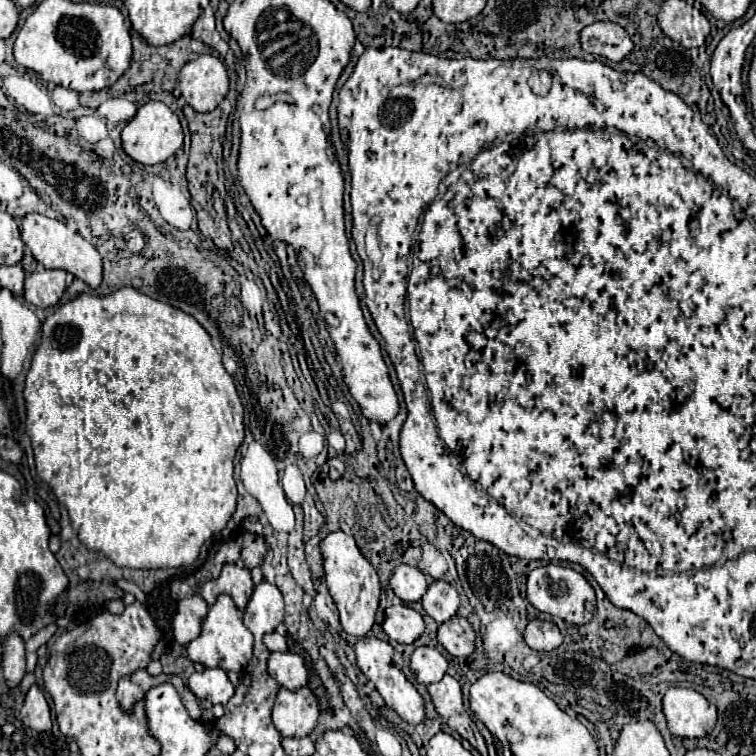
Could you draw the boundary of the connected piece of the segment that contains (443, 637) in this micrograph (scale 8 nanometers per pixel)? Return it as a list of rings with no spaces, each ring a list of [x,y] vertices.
[[[452,616],[438,626],[438,644],[444,646],[452,656],[466,658],[474,652],[474,630],[462,616]]]

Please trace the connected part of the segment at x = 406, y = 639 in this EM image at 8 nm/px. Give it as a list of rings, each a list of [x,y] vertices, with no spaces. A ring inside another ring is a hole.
[[[402,602],[386,608],[386,618],[382,626],[390,640],[396,640],[402,644],[412,644],[424,632],[422,614]]]

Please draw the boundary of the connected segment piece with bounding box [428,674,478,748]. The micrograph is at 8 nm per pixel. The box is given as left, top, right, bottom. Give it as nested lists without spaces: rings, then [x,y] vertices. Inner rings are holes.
[[[446,674],[440,682],[428,686],[430,698],[434,702],[436,712],[442,716],[442,720],[450,726],[450,730],[458,732],[462,738],[466,738],[474,748],[478,748],[476,740],[476,726],[468,712],[464,710],[462,702],[462,690],[456,678]]]

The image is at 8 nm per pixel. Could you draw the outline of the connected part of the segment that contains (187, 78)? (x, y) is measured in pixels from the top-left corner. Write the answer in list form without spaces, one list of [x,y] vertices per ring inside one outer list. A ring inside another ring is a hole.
[[[202,54],[190,60],[180,72],[182,98],[196,112],[212,112],[228,92],[228,74],[220,58]]]

